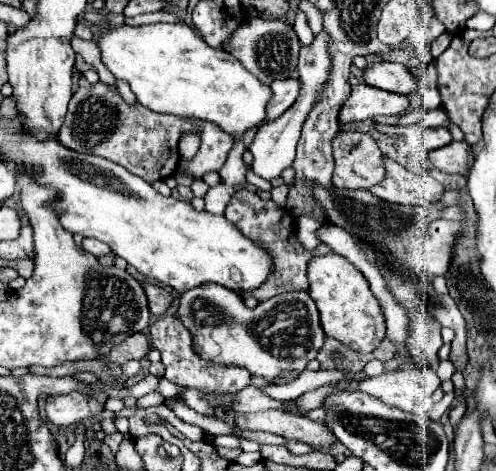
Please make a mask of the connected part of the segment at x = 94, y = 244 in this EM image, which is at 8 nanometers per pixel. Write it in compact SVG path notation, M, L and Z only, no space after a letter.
M84 238L84 242L82 242L82 248L84 248L86 252L94 254L94 256L106 256L106 254L110 252L108 244L104 244L104 242L96 240L96 238Z

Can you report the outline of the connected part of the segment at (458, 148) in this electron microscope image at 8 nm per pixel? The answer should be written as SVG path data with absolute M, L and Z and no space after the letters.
M452 142L440 150L432 150L428 154L430 164L446 174L466 174L470 170L468 164L470 144L468 142Z

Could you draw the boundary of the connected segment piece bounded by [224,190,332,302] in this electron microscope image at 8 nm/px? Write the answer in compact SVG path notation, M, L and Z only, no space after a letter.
M238 190L230 198L224 216L228 220L232 220L232 224L236 224L246 236L260 240L260 244L264 244L264 248L268 248L272 252L272 256L276 256L276 272L272 272L272 280L268 280L268 284L264 284L264 288L260 288L260 292L256 292L256 298L260 302L264 302L276 294L284 294L284 292L308 292L308 278L306 278L308 262L314 256L324 256L324 254L332 252L332 248L326 244L318 244L316 250L306 250L298 242L298 236L296 236L296 218L292 218L292 214L286 208L276 206L274 200L258 198L256 192Z

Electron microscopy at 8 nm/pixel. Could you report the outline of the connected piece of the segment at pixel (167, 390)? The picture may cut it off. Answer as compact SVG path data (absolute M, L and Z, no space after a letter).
M160 378L158 388L156 388L156 392L160 392L160 396L162 396L162 398L174 398L174 396L178 396L182 390L184 390L184 388L180 388L178 384L168 382L166 378Z

